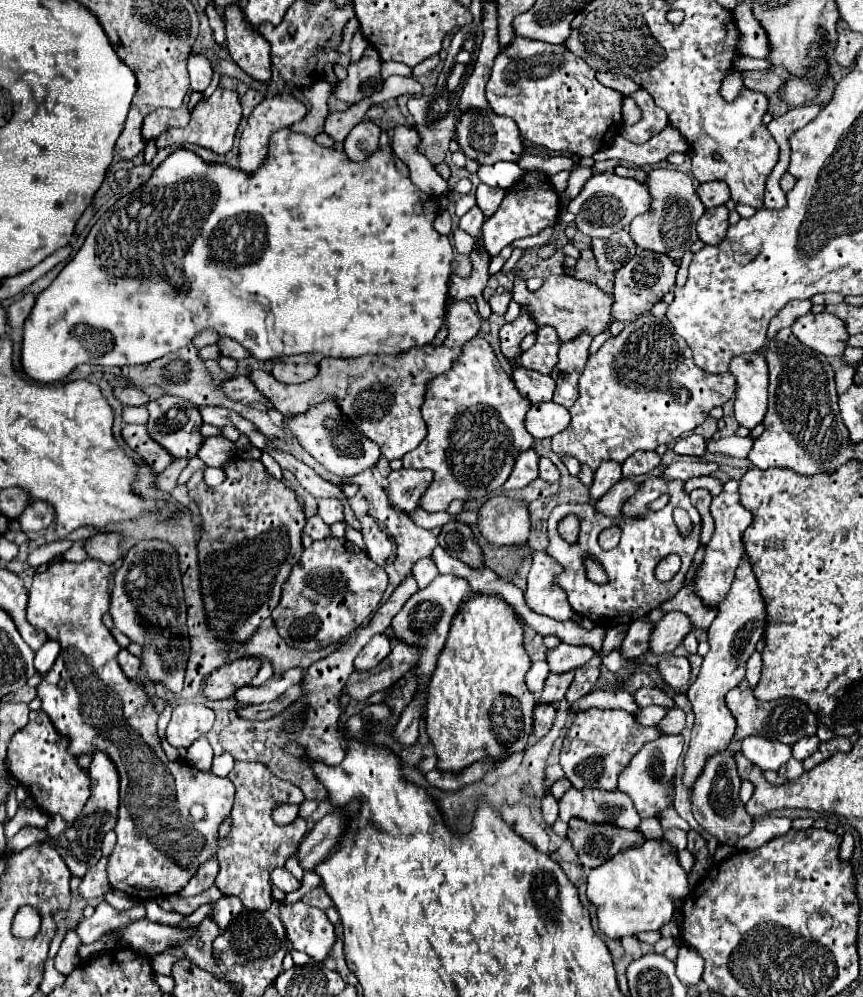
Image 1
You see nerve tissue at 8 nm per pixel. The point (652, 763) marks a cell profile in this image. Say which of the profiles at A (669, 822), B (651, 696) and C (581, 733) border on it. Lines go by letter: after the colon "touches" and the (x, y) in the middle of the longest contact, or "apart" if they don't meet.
A: touches (663, 809)
B: apart
C: touches (632, 756)

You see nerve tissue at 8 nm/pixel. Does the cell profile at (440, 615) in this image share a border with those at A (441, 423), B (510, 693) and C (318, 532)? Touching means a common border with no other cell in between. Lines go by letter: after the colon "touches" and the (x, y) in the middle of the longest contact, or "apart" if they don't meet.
A: apart
B: touches (447, 637)
C: apart

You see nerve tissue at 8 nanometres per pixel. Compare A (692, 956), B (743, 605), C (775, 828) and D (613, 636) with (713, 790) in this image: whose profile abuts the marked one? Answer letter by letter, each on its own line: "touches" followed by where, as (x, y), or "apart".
A: apart
B: touches (705, 763)
C: touches (747, 833)
D: apart

